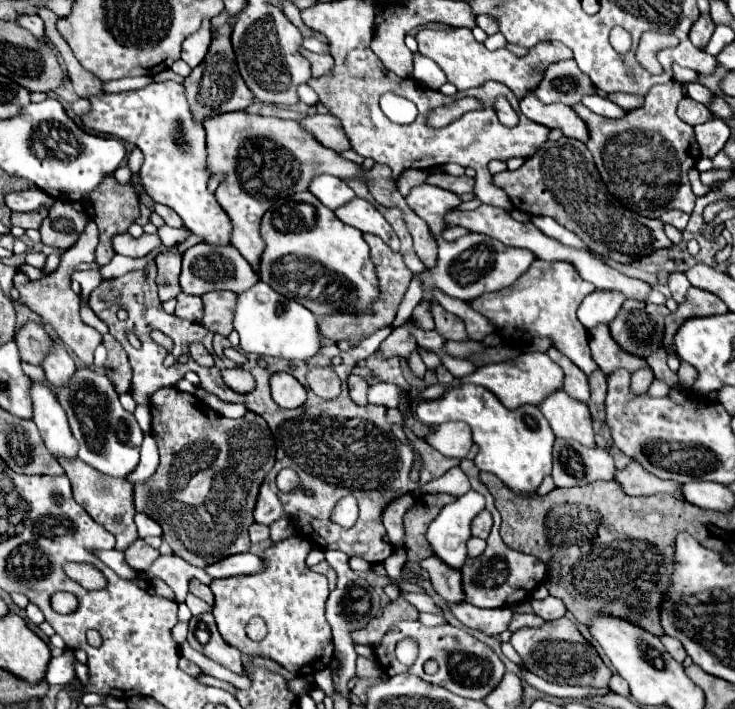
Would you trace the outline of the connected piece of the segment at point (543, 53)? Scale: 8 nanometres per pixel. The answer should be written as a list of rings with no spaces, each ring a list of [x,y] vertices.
[[[424,28],[416,34],[416,40],[418,40],[418,52],[432,58],[440,66],[440,70],[446,74],[448,82],[454,84],[458,90],[482,86],[486,80],[496,80],[496,82],[506,84],[518,100],[524,98],[528,92],[532,92],[540,84],[540,80],[544,78],[544,70],[550,64],[572,58],[572,50],[568,50],[568,46],[564,46],[562,42],[538,42],[538,46],[534,46],[522,58],[516,58],[506,48],[490,52],[484,44],[474,40],[472,30],[468,28],[446,28],[446,30]]]

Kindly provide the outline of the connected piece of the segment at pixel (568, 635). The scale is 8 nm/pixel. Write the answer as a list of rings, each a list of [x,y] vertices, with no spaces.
[[[558,618],[552,622],[546,622],[542,628],[520,628],[512,634],[510,644],[520,654],[524,666],[556,684],[570,684],[570,686],[592,686],[592,688],[608,688],[610,682],[610,668],[602,662],[596,648],[590,646],[590,642],[580,634],[574,622],[568,618]]]

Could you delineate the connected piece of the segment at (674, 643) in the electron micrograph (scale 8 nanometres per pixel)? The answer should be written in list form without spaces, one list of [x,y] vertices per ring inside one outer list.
[[[664,636],[664,638],[660,638],[660,640],[662,640],[664,648],[668,650],[668,654],[670,654],[676,662],[684,662],[684,658],[686,658],[686,650],[684,650],[684,646],[682,646],[676,638]]]

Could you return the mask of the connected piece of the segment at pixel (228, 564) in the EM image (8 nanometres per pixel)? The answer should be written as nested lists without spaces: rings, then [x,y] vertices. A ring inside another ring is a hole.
[[[246,552],[246,554],[234,554],[228,556],[212,566],[206,568],[206,572],[212,578],[230,578],[230,576],[252,576],[252,574],[260,574],[260,570],[264,570],[266,564],[264,560],[260,560],[256,554]]]

